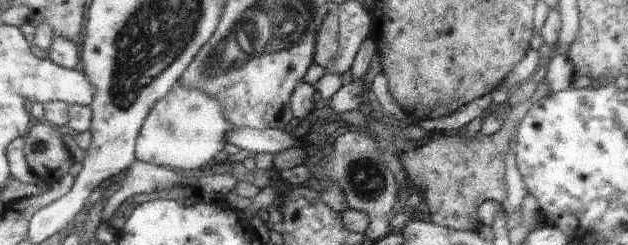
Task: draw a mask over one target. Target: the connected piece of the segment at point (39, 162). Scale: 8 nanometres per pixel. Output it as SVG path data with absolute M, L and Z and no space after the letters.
M35 121L32 132L24 137L23 153L30 170L44 183L57 183L65 174L68 174L73 164L73 155L62 141L62 130L45 121Z

